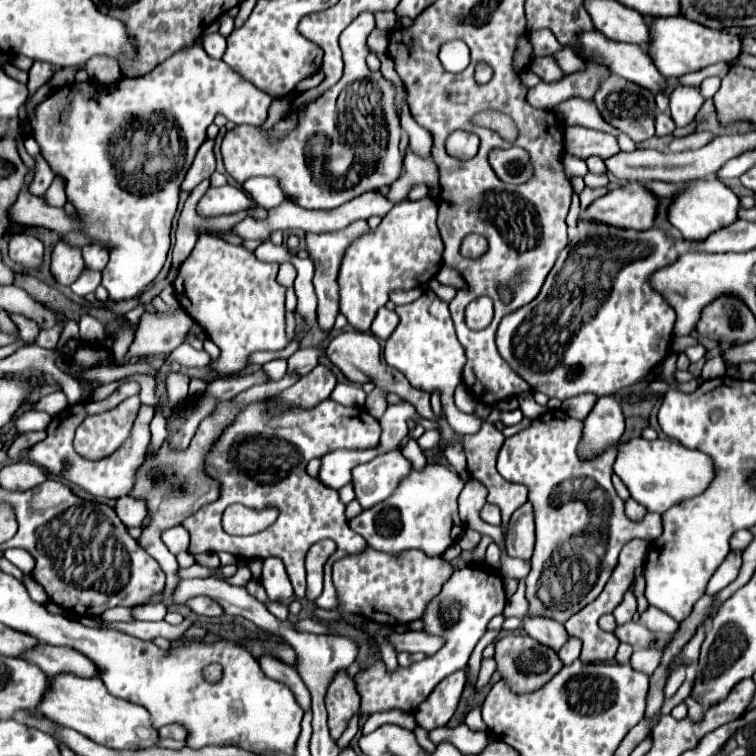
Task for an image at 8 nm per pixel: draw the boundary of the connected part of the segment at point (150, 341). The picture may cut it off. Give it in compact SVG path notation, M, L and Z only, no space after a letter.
M183 309L175 313L145 313L127 353L127 361L139 355L171 355L191 333L191 323L195 321Z

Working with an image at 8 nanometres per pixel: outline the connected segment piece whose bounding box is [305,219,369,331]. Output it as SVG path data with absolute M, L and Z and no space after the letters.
M360 219L351 223L347 229L341 229L341 231L333 231L333 233L307 233L305 235L305 241L307 241L307 253L309 253L309 259L313 261L315 265L315 277L313 277L313 285L315 285L315 295L319 299L319 305L317 305L317 317L319 317L319 327L323 331L331 331L333 329L333 321L339 313L339 295L337 295L337 285L335 285L335 277L337 277L337 271L339 271L339 261L343 257L343 249L355 239L359 237L361 233L369 231L369 225L366 220Z

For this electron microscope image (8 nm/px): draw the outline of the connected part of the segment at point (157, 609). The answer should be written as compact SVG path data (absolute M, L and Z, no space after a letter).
M163 603L157 605L143 605L139 609L133 609L139 621L161 621L167 613L167 609L163 607Z

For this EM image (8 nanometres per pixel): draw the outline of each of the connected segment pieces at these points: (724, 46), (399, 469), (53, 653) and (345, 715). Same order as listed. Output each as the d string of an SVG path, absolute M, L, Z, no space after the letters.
M657 17L649 21L651 25L651 45L649 53L665 77L683 77L687 73L701 71L715 63L731 63L741 53L741 39L727 31L709 29L685 17Z
M389 451L369 463L357 465L353 475L355 499L363 509L371 509L395 493L399 483L411 473L413 465L401 451Z
M43 643L39 649L35 649L35 653L27 653L23 659L39 665L49 677L57 677L61 673L73 673L83 679L99 677L99 667L89 657L71 647L53 647Z
M337 671L333 681L327 687L325 705L329 713L329 731L333 739L339 739L347 729L353 715L359 713L361 697L357 691L355 679L345 671Z

